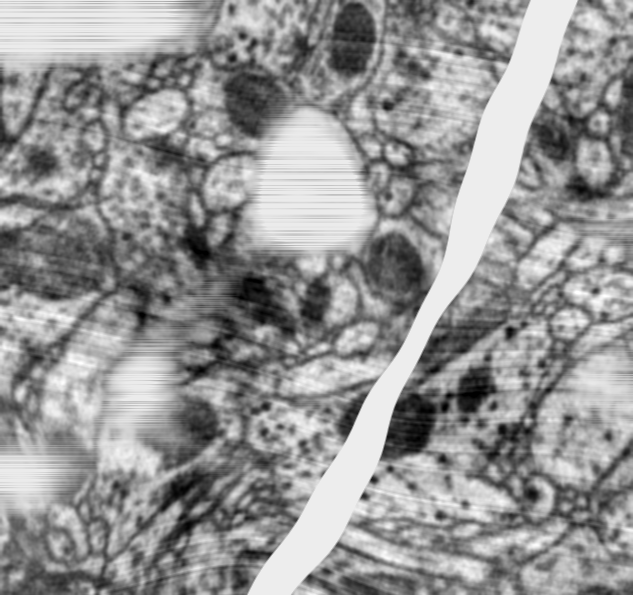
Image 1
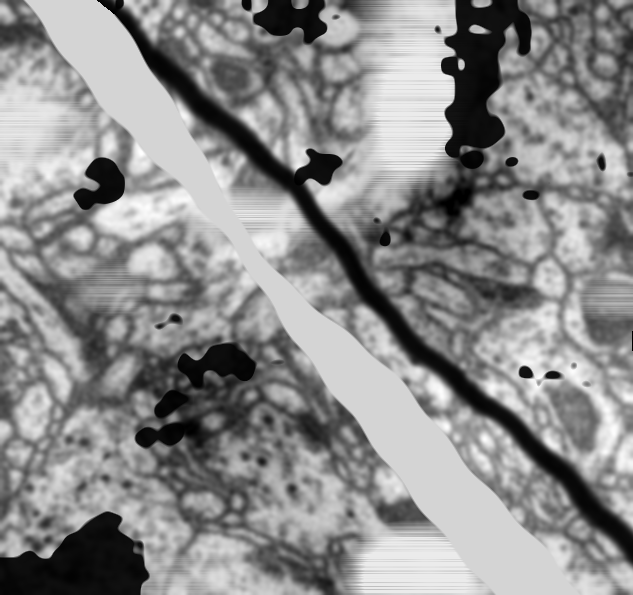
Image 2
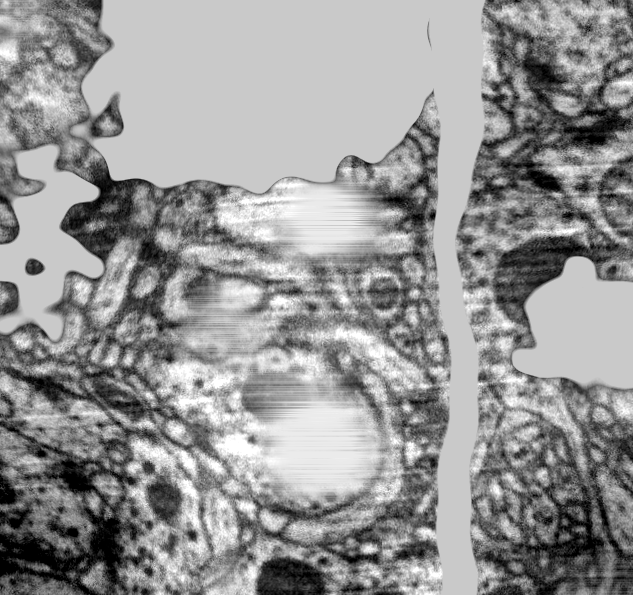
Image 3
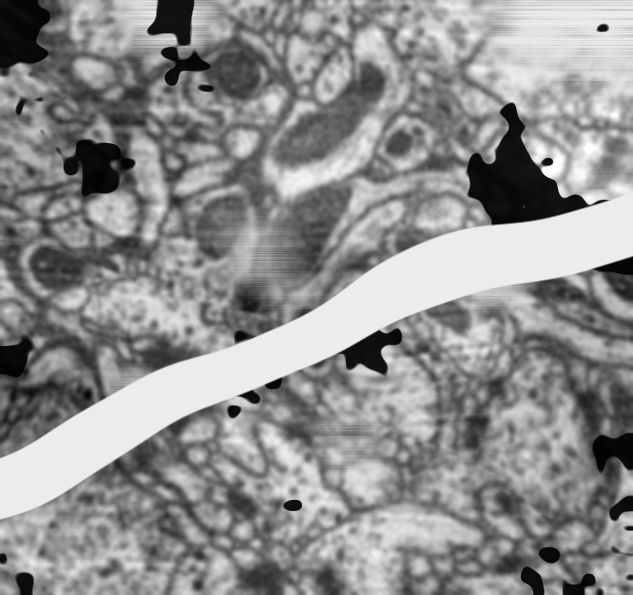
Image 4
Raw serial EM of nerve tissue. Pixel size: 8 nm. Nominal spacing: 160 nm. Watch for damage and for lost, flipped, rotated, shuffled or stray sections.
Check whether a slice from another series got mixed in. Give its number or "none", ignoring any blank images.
none

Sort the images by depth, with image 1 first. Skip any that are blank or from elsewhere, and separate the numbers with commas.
1, 3, 2, 4

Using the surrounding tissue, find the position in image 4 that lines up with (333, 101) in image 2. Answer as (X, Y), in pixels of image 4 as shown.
(318, 93)

